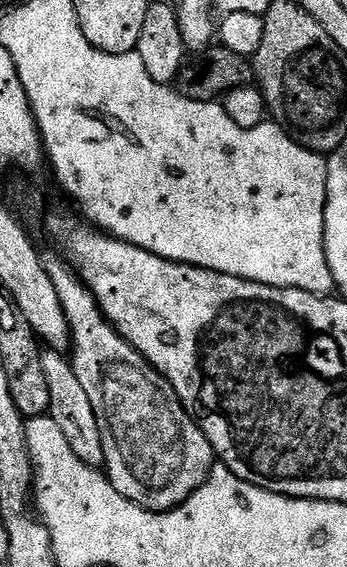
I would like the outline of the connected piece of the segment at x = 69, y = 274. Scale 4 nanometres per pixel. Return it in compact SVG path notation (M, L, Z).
M57 256L47 257L44 269L54 282L72 335L72 369L90 397L94 418L98 418L103 471L122 498L152 512L169 512L208 481L214 463L210 442L192 421L168 379L117 334L72 265Z

